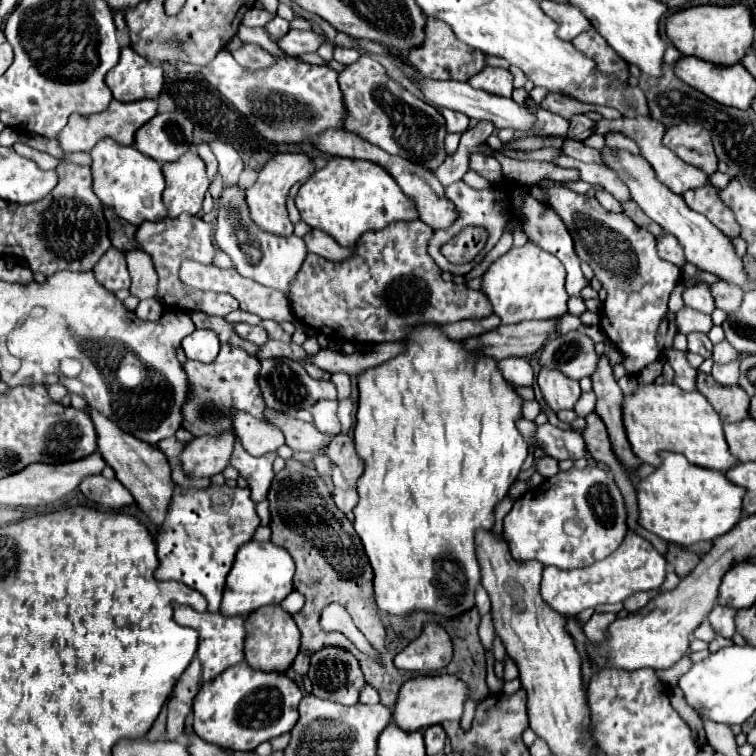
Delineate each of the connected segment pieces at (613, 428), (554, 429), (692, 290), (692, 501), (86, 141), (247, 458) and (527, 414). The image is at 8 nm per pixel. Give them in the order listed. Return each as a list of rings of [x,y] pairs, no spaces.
[[[600,356],[596,372],[592,374],[592,384],[594,384],[594,392],[598,396],[596,414],[604,420],[604,424],[608,428],[610,442],[614,446],[616,456],[620,458],[620,462],[624,466],[636,468],[640,464],[640,460],[634,456],[634,452],[628,444],[628,438],[624,432],[624,420],[622,420],[624,394],[612,376],[612,366],[606,356]]]
[[[550,422],[542,424],[534,432],[534,442],[556,460],[578,460],[586,456],[586,444],[582,436],[574,430],[562,430]]]
[[[706,282],[694,284],[694,286],[686,288],[686,290],[684,290],[684,302],[686,302],[686,306],[690,306],[690,308],[702,312],[702,314],[708,314],[708,316],[710,316],[710,314],[714,312],[714,308],[716,308],[714,298],[712,298]]]
[[[660,452],[660,458],[662,464],[648,478],[642,478],[636,484],[640,512],[638,524],[642,528],[678,546],[714,540],[734,528],[740,520],[744,488],[730,484],[722,472],[690,464],[680,454]]]
[[[112,100],[112,104],[100,112],[100,114],[90,114],[90,116],[82,116],[82,114],[72,114],[68,124],[64,126],[64,130],[58,134],[60,146],[64,152],[90,152],[98,140],[110,136],[112,140],[116,140],[122,146],[130,146],[134,144],[134,136],[136,132],[154,116],[158,114],[158,102],[156,100],[138,100],[138,102],[118,102]]]
[[[236,436],[236,444],[234,444],[234,452],[230,456],[230,466],[234,466],[238,470],[238,474],[248,482],[250,490],[252,490],[252,500],[260,502],[266,498],[270,482],[274,478],[274,470],[272,470],[272,462],[278,458],[276,452],[272,454],[264,454],[264,456],[250,456],[244,446],[240,444],[240,438]]]
[[[524,400],[524,402],[522,402],[522,416],[524,416],[526,420],[534,420],[538,412],[540,412],[538,400]]]

